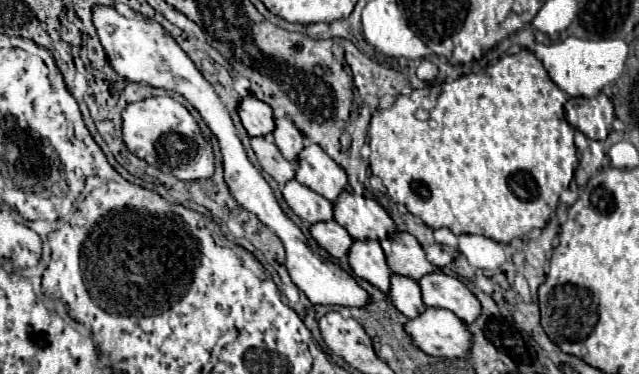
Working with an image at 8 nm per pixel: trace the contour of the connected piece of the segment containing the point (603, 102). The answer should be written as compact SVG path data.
M603 93L591 99L573 97L565 103L565 119L575 129L585 133L585 137L603 141L613 129L615 111L613 111L613 103Z

